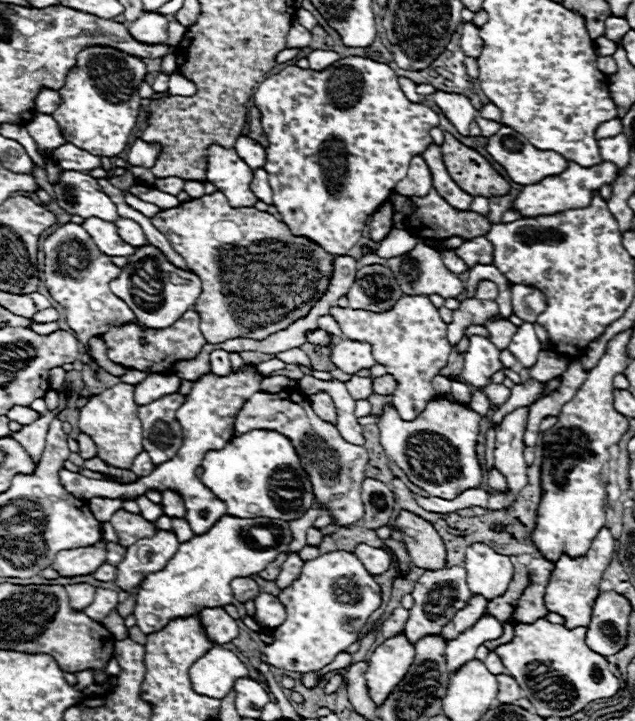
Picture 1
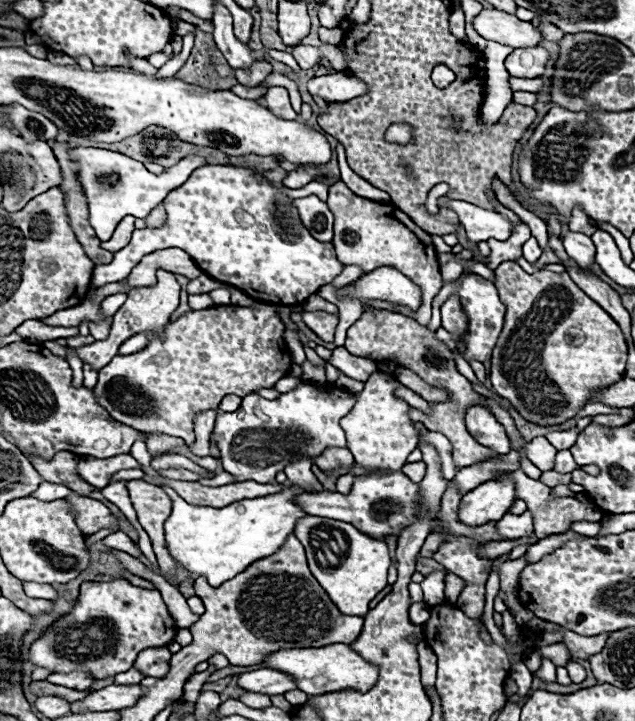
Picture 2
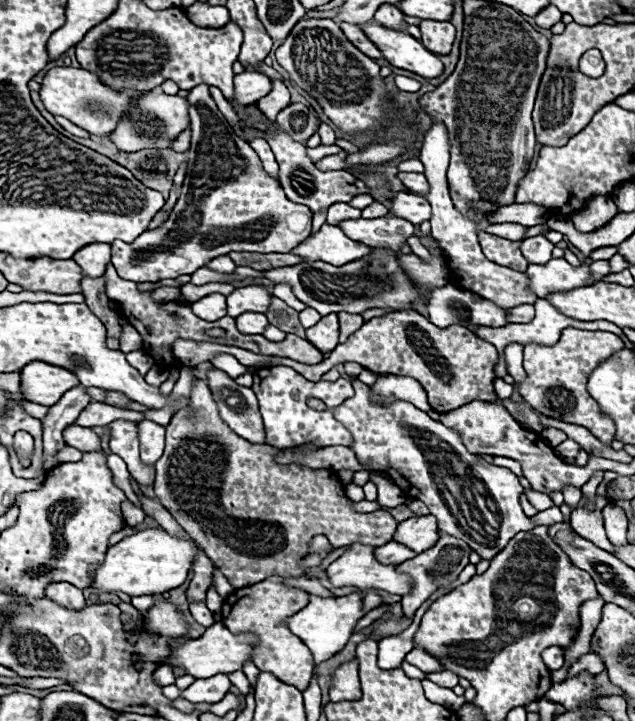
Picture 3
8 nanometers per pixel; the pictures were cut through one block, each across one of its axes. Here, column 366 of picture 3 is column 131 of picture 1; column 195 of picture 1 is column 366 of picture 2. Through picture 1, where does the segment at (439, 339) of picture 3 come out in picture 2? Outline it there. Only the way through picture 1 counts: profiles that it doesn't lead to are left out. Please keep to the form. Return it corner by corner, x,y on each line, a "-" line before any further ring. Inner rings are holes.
368,310
360,316
358,322
354,322
348,328
348,336
346,336
344,346
354,356
366,356
366,358
372,358
376,362
392,360
392,362
396,362
396,366
412,370
414,374
418,374
426,384
450,392
450,400
430,404
430,414
424,414
418,408
410,408
410,418
414,422
422,422
428,430
444,434
452,442
452,458
454,458
454,464
458,468
466,468
466,466
486,462
486,460
498,456
490,448
478,444
468,434
466,422
464,422
466,410
472,404
490,410
486,404
486,398
482,394
478,394
472,388
472,384
456,370
456,362
454,362
456,352
450,350
444,342
440,342
436,338
436,332
430,332
428,326
422,326
404,314
396,314
396,312
388,312
388,310

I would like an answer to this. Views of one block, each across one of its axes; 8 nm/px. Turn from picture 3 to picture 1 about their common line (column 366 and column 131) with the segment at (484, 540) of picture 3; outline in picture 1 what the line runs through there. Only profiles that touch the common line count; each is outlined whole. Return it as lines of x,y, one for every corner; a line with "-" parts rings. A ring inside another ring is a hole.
120,382
120,384
104,390
102,394
96,394
80,410
78,426
96,444
98,458
114,468
130,470
134,458
144,450
142,448
142,424
138,418
138,406
134,404
134,386
132,384

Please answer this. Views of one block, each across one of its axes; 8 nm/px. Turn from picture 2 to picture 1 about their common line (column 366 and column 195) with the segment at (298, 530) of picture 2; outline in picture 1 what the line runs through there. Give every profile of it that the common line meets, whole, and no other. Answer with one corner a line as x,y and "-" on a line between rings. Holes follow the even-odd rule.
228,514
222,516
218,524
214,524
206,534
194,536
192,540
180,544
178,552
168,560
162,572
152,572
144,580
136,598
136,606
134,606
138,628
144,634
152,634
162,630
172,618
184,618
204,608
230,604
233,599
231,582
238,576
252,576
260,572
264,580
276,580
282,568
282,562
286,560
286,554
282,552
290,552
288,550
290,540
292,540
292,532
290,532
290,522
286,520
236,518
-
258,524
272,524
270,528
274,538
272,546
268,548
260,546
256,538
250,534
250,530

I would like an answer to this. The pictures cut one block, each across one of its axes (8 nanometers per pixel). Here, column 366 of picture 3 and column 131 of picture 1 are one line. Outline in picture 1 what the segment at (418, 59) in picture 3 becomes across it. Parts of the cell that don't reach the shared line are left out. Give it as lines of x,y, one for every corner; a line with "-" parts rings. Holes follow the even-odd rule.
144,12
128,24
128,32
144,44
168,44
168,20
158,12

